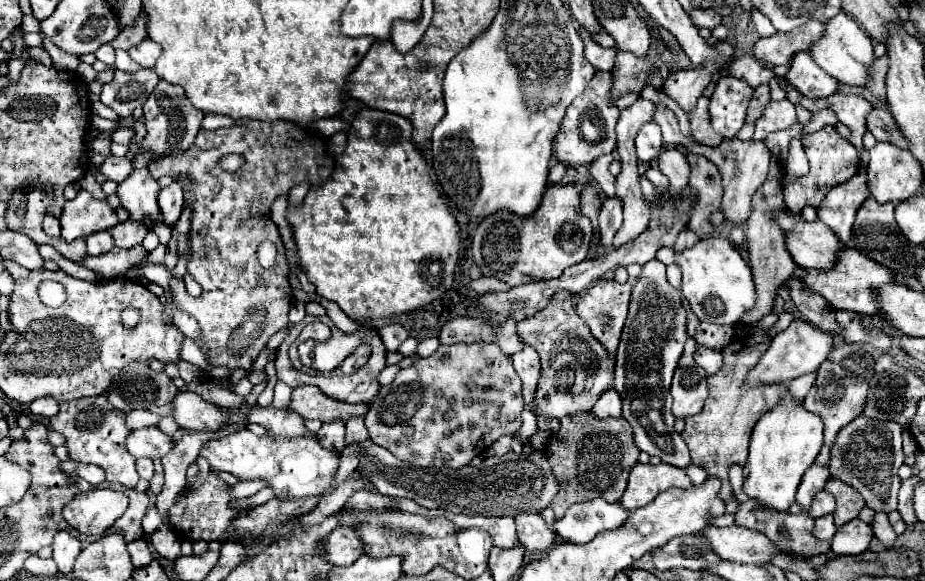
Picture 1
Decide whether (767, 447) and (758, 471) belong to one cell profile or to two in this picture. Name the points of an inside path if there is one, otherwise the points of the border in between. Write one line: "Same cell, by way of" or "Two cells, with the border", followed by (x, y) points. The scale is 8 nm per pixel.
Same cell, by way of (757, 459)

